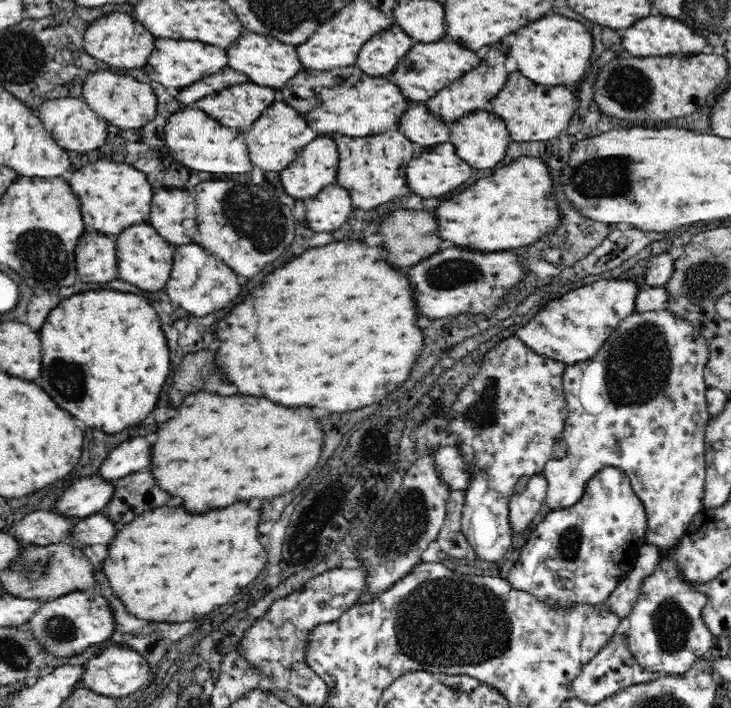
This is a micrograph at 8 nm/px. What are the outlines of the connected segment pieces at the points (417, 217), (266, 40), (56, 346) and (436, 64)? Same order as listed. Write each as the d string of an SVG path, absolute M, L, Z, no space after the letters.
M398 210L386 216L380 224L380 236L388 252L388 264L412 266L434 254L438 248L434 230L434 216L424 210Z
M248 32L246 36L240 36L226 52L228 52L226 56L228 56L230 68L241 73L244 72L248 76L249 82L260 86L270 86L276 90L278 90L278 86L283 87L284 83L288 82L302 68L302 64L298 62L296 47L280 42L270 35Z
M90 290L90 292L84 292L84 294L74 294L74 296L66 298L66 300L62 300L48 314L48 318L46 318L42 330L40 330L40 340L42 340L42 370L40 370L40 376L34 382L40 388L44 388L54 398L54 402L58 402L58 406L62 406L62 410L74 412L72 416L80 418L90 428L98 428L98 430L104 430L108 434L114 434L114 432L120 432L120 430L126 430L126 428L138 424L140 420L144 420L156 408L156 400L158 400L160 390L162 390L162 386L166 382L166 376L170 372L170 364L168 364L170 360L168 360L166 336L160 330L158 314L154 312L154 308L148 304L146 298L130 294L130 292L118 292L118 290Z
M445 39L436 42L419 42L398 61L396 68L391 72L392 82L402 91L408 100L425 102L439 90L448 86L455 79L460 78L471 67L478 63L480 58L474 50L466 50L454 41Z

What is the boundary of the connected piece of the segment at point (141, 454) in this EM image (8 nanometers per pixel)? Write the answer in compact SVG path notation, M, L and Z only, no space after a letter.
M132 438L116 446L99 466L98 475L106 481L116 481L132 472L146 470L150 464L150 444L144 438Z

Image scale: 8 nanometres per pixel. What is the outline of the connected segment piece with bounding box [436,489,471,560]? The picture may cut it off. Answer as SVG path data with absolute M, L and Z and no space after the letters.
M465 490L450 491L446 503L446 518L442 530L438 533L437 542L441 552L446 552L452 558L463 559L471 546L461 531L461 516Z

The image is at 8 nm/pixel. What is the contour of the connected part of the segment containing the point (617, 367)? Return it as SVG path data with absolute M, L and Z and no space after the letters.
M662 308L651 311L634 311L630 316L627 316L619 322L619 325L614 329L612 335L606 340L605 344L598 351L596 356L588 360L577 362L573 365L566 365L562 377L563 393L567 402L567 418L566 424L562 433L562 438L566 442L566 456L557 459L554 458L546 462L543 472L547 480L547 493L545 503L551 511L562 510L565 507L574 506L582 498L587 483L600 470L606 467L614 467L615 469L623 470L631 480L632 489L638 495L638 498L645 505L646 516L648 522L646 526L645 542L646 545L656 545L658 547L667 548L674 547L678 544L678 540L686 533L689 523L694 516L704 510L703 496L705 484L706 470L706 424L711 418L708 412L707 400L705 392L708 389L704 380L706 362L709 361L709 343L705 340L705 336L689 321L680 315L675 315L670 308Z

